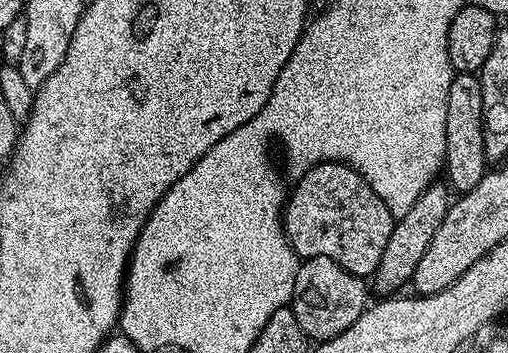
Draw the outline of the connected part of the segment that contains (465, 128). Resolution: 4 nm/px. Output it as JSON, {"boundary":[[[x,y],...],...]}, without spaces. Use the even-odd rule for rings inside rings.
{"boundary":[[[455,72],[452,75],[445,114],[445,138],[447,139],[445,173],[447,172],[448,176],[446,179],[456,193],[468,192],[473,186],[477,186],[477,182],[481,182],[481,178],[489,170],[483,133],[481,82],[474,72]]]}

